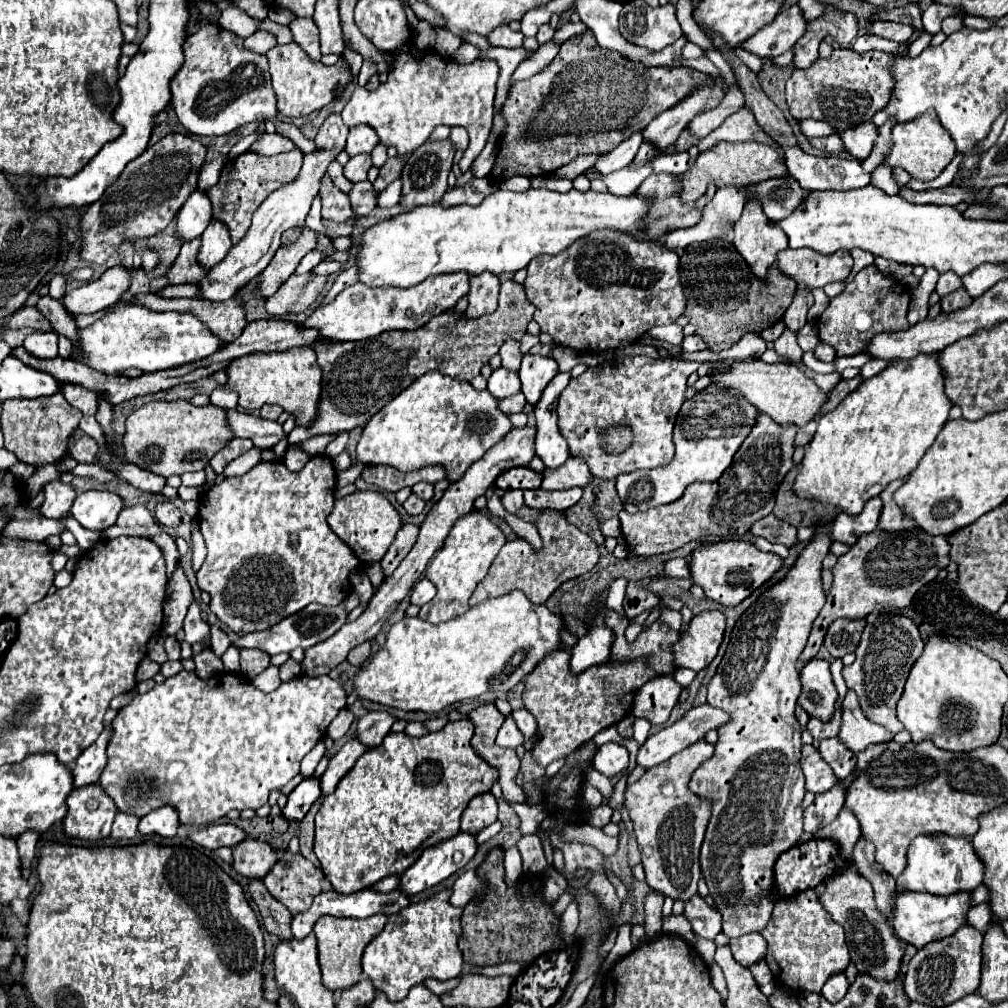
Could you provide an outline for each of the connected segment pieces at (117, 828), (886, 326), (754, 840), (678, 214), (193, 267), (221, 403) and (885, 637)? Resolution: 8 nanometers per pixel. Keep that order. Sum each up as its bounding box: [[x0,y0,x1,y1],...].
[[111,811,139,839],[817,265,911,357],[689,525,829,937],[637,173,703,237],[169,239,207,285],[211,387,237,409],[843,615,923,735]]

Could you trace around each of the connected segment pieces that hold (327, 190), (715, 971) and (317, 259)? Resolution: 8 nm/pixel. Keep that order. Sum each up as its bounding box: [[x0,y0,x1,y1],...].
[[319,175,353,223],[711,963,727,1001],[294,250,325,275]]

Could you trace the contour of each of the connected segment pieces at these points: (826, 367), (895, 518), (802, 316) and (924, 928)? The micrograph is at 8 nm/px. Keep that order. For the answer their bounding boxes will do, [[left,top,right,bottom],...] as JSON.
[[802,351,836,373],[879,479,915,531],[783,289,809,331],[893,889,969,949]]

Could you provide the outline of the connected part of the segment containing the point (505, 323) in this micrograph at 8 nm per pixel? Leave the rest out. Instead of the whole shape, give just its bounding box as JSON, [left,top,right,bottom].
[287,281,535,445]

